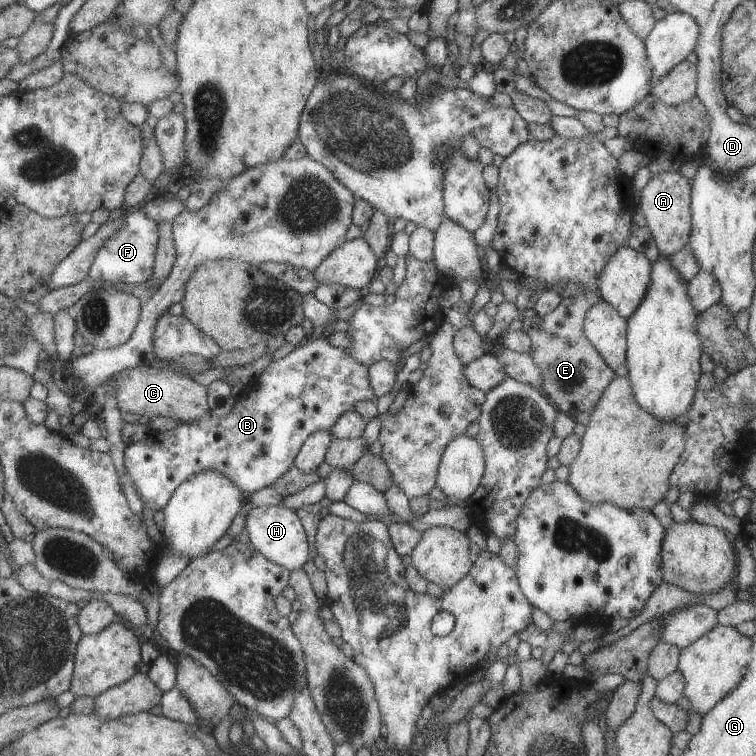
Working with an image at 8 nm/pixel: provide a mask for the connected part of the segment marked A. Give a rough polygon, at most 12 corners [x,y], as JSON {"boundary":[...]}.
{"boundary":[[652,175],[641,208],[661,255],[688,243],[690,182]]}

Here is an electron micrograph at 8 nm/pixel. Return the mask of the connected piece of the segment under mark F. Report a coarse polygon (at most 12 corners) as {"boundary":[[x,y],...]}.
{"boundary":[[123,210],[124,225],[89,267],[93,282],[151,279],[157,224]]}

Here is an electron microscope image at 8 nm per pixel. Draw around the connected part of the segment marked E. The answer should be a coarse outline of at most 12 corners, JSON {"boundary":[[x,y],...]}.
{"boundary":[[599,291],[523,314],[541,391],[591,414],[616,374],[582,331]]}

